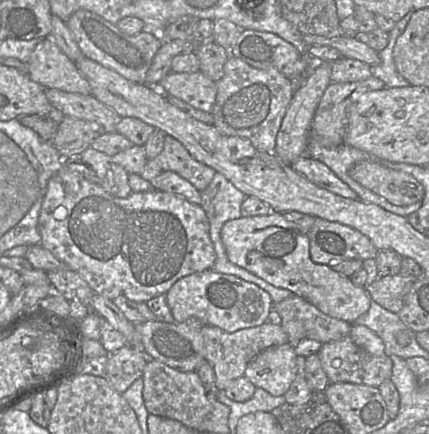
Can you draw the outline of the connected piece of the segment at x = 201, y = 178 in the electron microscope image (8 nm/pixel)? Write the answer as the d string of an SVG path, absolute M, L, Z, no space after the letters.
M168 135L161 153L147 161L140 176L150 182L167 171L177 173L199 192L209 186L216 174L214 169L194 159L180 141Z

